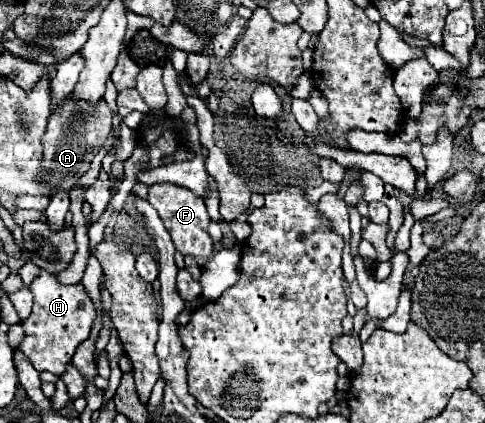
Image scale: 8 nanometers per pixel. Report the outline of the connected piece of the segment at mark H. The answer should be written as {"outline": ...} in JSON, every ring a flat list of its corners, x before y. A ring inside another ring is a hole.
{"outline":[[42,270,42,274,30,284,30,292,34,294,34,308,32,314,22,322,24,338,18,344,18,350,30,360,30,364,38,372,48,370,60,376,72,362,78,344,90,336,90,328,96,318,94,304,88,298,82,284,74,286,58,284,56,276,48,274,46,270]]}

